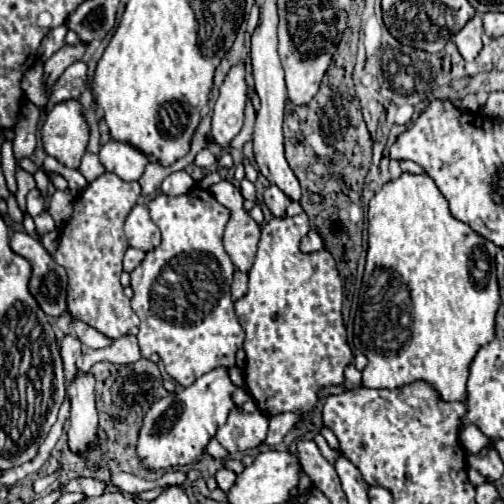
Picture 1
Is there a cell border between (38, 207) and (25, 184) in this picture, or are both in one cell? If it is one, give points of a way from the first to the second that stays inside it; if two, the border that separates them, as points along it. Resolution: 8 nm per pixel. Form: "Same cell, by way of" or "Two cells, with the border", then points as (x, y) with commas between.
Two cells, with the border (27, 214), (27, 194), (32, 189), (38, 187)

